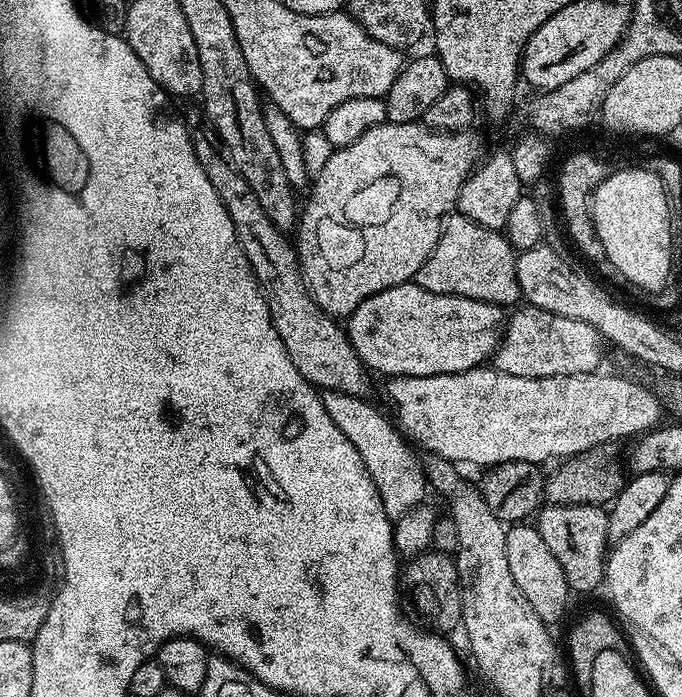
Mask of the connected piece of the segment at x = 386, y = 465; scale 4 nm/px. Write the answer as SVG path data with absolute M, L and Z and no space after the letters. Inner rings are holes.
M325 391L322 399L326 414L330 414L330 422L346 436L350 446L354 446L358 458L362 458L389 520L395 522L408 512L421 507L425 503L426 468L422 460L420 464L419 458L411 452L412 448L397 427L391 421L389 423L374 405L367 404L367 399L361 396Z

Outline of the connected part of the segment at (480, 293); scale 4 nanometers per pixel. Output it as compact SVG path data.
M453 214L444 222L444 229L426 262L418 270L415 283L438 296L461 296L487 304L509 306L521 299L516 273L516 257L504 232L478 226L470 218Z

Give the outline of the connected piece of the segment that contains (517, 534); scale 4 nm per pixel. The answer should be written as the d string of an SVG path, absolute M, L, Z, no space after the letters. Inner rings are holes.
M528 522L511 525L506 534L506 559L510 562L510 575L526 602L534 606L534 614L538 614L544 624L555 626L568 608L570 589L562 566L558 566L558 558L554 558L554 553L546 547L540 531Z

